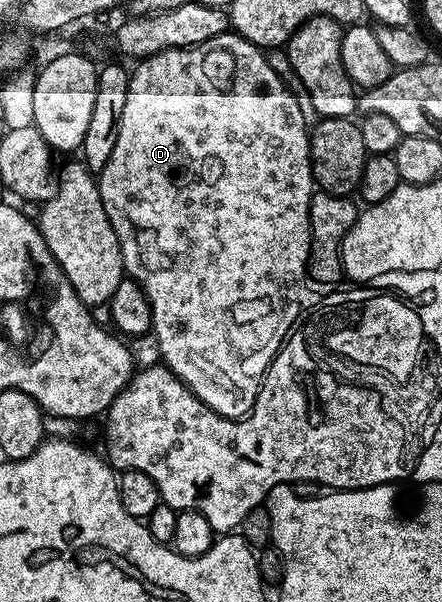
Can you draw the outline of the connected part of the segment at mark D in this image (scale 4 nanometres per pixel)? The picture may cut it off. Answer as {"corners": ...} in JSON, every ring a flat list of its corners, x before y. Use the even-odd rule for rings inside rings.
{"corners":[[232,31,189,49,164,49,162,53,144,58,138,65,141,66,137,70,134,68,129,78,127,103,123,106,123,119,119,119,119,140,115,143,115,151,111,151,111,159,107,159,107,167,103,167,99,174,100,201,119,239,121,263,126,274,140,282,141,289,149,300,151,337,157,340,160,360,204,405,211,407,220,417,240,419,252,413,262,377,286,337,302,320,303,314,318,304,318,290,307,276,309,201,315,192,309,162,310,130,303,123,295,95,268,66,264,52],[245,153,253,153,249,161,245,161]]}

